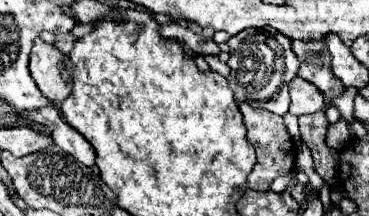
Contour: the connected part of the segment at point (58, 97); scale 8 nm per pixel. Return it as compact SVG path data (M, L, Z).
M42 39L34 41L32 53L30 53L30 75L36 81L42 95L52 105L60 105L72 91L58 71L58 65L62 61L64 61L64 55L58 49L44 43Z

